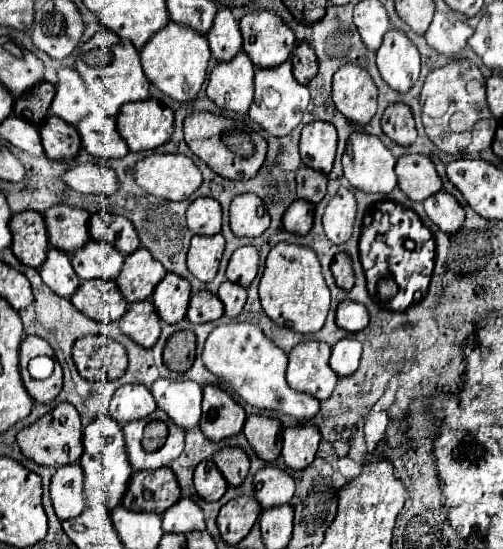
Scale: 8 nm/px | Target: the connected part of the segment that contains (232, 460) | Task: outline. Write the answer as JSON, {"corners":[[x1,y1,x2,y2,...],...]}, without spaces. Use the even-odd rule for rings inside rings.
{"corners":[[223,447,213,455,213,463,223,471,229,485,241,485,249,471,249,457,241,447]]}

